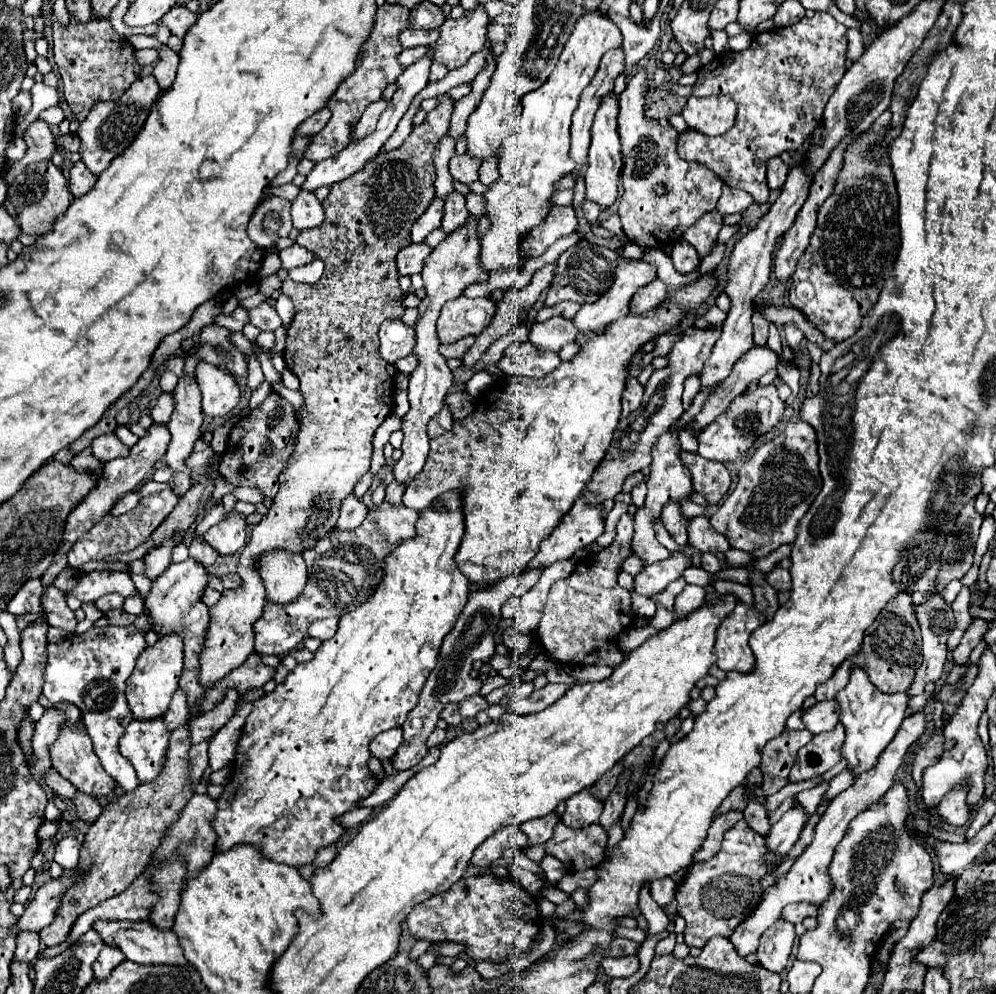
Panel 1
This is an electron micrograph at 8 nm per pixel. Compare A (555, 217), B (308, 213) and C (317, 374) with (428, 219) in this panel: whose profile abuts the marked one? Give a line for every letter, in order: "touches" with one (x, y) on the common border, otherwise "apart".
A: apart
B: apart
C: touches (418, 218)

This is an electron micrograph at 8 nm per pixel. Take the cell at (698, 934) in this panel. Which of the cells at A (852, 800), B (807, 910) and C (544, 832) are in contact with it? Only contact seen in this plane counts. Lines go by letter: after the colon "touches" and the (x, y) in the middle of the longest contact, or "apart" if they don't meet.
A: touches (747, 917)
B: apart
C: apart

